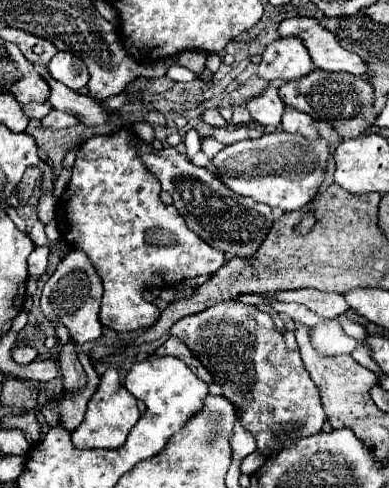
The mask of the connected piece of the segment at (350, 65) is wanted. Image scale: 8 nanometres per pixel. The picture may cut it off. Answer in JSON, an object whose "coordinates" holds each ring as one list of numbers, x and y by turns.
{"coordinates":[[311,17,285,19,279,23,279,35,281,37,295,35,295,37,303,39,305,47,311,53,315,67,319,67,323,71,347,71,347,73,353,73,359,77,371,77,367,63,359,55,343,49,335,41,333,33,329,33,325,27,321,27,321,23,317,19,311,19]]}

